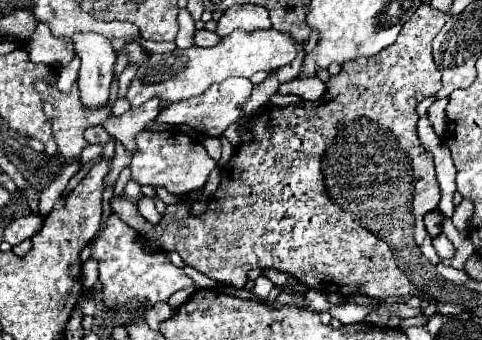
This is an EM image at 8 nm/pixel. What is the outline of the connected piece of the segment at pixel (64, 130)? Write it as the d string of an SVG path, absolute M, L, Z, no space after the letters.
M37 82L35 88L43 96L43 112L45 112L45 116L53 124L53 138L57 142L59 154L65 160L77 160L81 156L83 148L87 146L87 142L83 138L85 128L93 126L93 124L101 124L109 116L109 110L107 108L103 108L103 110L83 110L83 104L79 102L79 90L77 90L77 86L69 94L63 94L59 90L51 90L51 88L45 86L45 82Z

